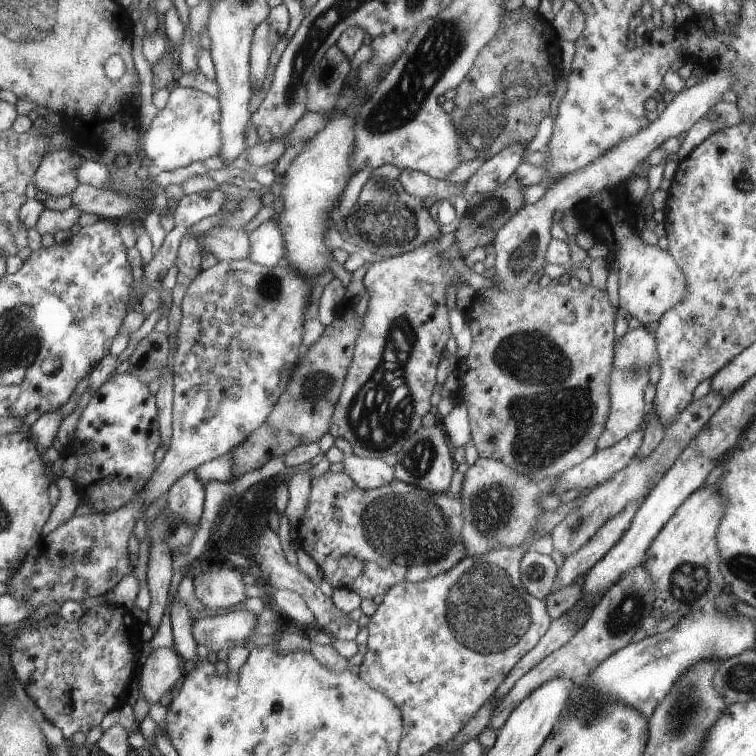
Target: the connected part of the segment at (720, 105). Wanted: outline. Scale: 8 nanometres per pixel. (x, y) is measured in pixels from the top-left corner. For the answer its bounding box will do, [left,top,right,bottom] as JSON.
[673,102,745,160]

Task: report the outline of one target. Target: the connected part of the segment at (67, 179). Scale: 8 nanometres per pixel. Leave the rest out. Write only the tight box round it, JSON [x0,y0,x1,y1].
[32,149,83,197]

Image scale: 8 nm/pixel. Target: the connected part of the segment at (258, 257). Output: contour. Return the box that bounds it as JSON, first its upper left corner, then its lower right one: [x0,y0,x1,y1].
[248,216,284,267]

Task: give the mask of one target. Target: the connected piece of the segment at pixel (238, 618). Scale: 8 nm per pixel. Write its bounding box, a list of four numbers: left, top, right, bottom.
[191,610,258,654]

